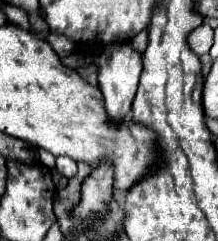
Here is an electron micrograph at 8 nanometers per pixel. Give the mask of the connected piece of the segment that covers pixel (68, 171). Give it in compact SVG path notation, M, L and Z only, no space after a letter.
M57 157L55 169L57 169L63 177L67 177L67 179L71 179L71 177L77 175L77 163L71 161L69 157Z

